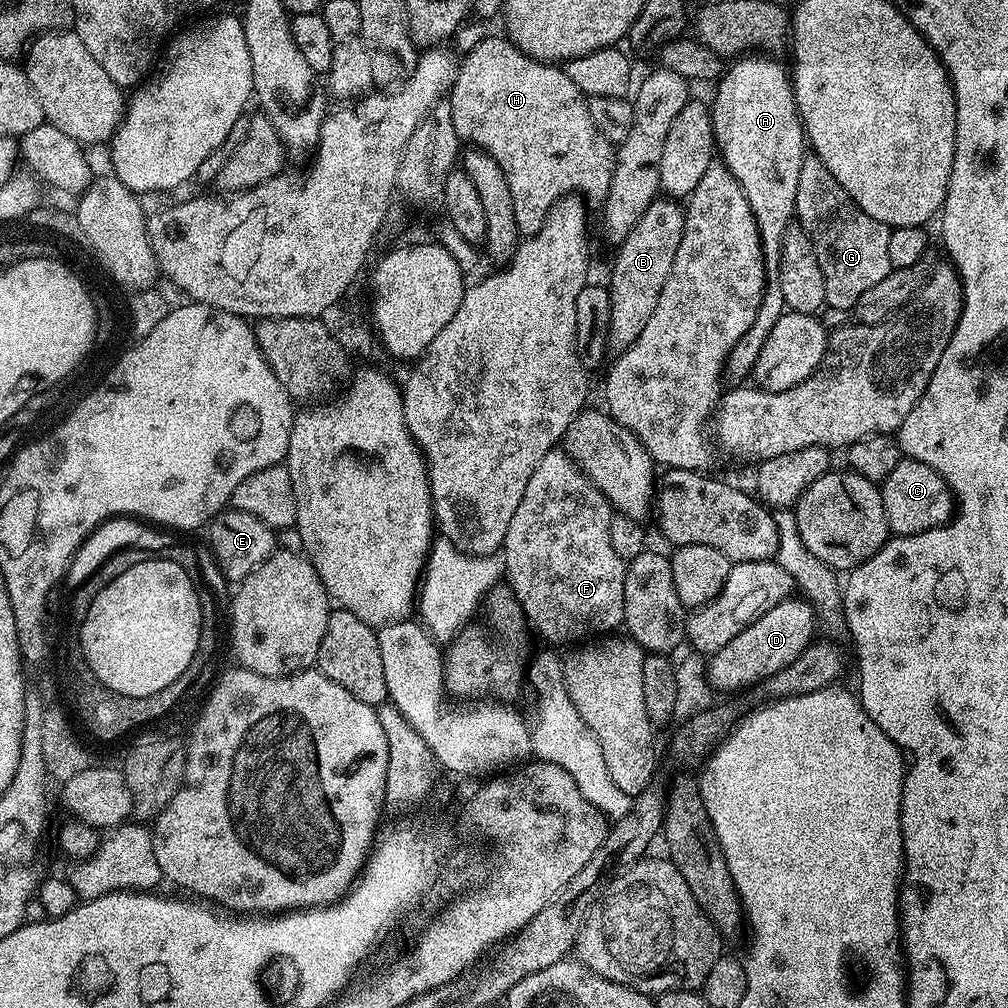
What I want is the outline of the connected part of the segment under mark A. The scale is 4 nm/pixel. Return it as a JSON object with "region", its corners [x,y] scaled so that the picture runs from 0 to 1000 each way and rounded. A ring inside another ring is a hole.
{"region":[[[735,55],[717,68],[717,74],[708,83],[710,96],[704,99],[704,110],[709,146],[718,150],[718,166],[732,177],[742,194],[756,240],[758,269],[766,275],[759,281],[750,313],[751,318],[757,319],[763,316],[762,306],[778,306],[774,280],[770,275],[776,236],[790,205],[792,169],[800,154],[800,132],[793,117],[790,96],[786,93],[785,78],[781,74],[778,76],[754,56],[757,55]]]}

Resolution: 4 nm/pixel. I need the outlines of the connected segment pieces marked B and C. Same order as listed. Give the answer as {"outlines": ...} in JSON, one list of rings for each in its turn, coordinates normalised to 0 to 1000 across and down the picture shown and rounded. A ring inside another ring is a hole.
{"outlines":[[[[649,200],[629,220],[629,228],[621,232],[621,236],[610,247],[611,259],[607,262],[607,275],[601,278],[603,288],[603,345],[607,351],[614,351],[624,345],[637,331],[641,319],[645,319],[645,312],[649,312],[649,304],[653,304],[653,296],[657,292],[657,284],[665,272],[669,252],[673,252],[673,240],[679,227],[679,206],[674,201],[655,202]]],[[[894,454],[876,476],[873,493],[881,523],[890,532],[910,532],[912,528],[934,524],[946,511],[946,489],[940,479],[923,462],[910,456]]]]}

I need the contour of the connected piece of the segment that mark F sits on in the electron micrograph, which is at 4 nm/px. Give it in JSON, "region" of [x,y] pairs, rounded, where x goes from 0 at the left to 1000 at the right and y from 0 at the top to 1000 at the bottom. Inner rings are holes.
{"region":[[[549,446],[543,448],[530,462],[530,470],[526,470],[526,478],[522,478],[522,487],[518,490],[518,498],[514,498],[514,506],[510,506],[510,514],[506,514],[506,522],[502,522],[502,534],[498,541],[498,563],[502,568],[503,582],[508,584],[508,589],[516,599],[520,607],[521,616],[525,620],[532,622],[532,627],[540,635],[552,639],[557,635],[563,639],[566,635],[578,636],[580,633],[590,632],[592,629],[603,629],[606,623],[614,624],[619,618],[619,565],[620,557],[609,550],[609,542],[605,542],[605,514],[609,510],[609,505],[604,500],[603,495],[586,480],[583,473],[575,467],[571,459],[564,454],[563,448],[559,446]]]}

